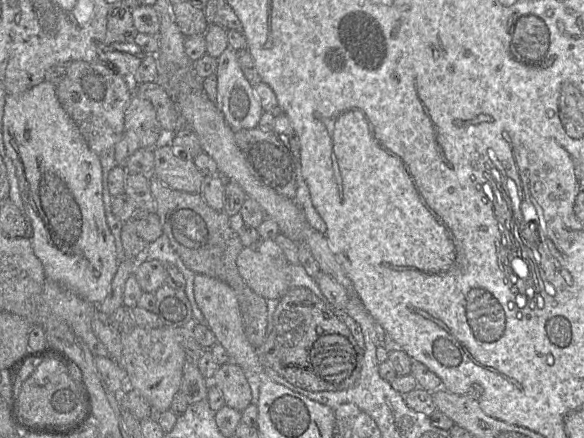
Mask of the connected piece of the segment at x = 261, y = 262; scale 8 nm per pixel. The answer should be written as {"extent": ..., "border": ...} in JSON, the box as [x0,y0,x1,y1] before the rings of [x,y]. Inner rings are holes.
{"extent":[237,239,290,299],"border":[[[260,239],[243,247],[237,257],[237,268],[250,289],[265,299],[280,299],[290,288],[290,263],[275,240]]]}

